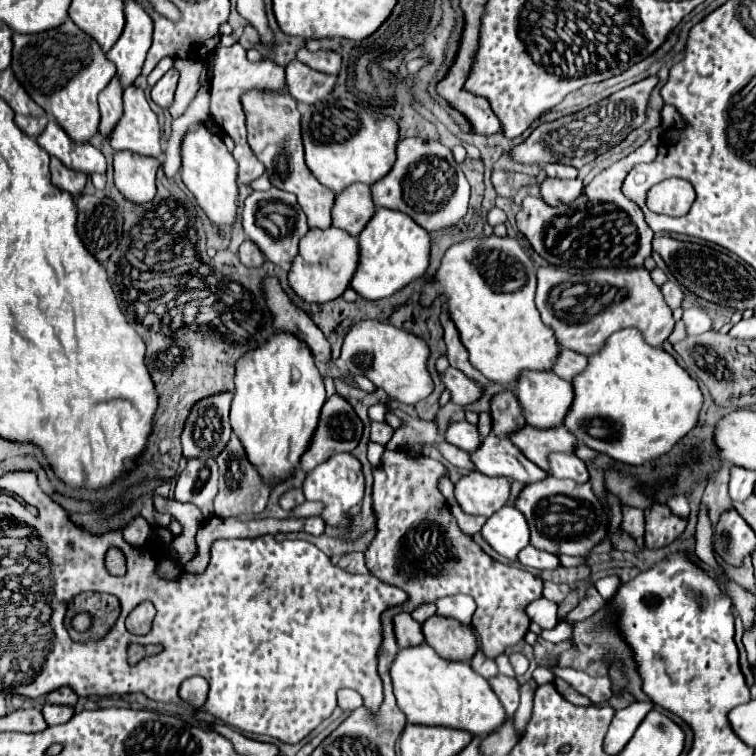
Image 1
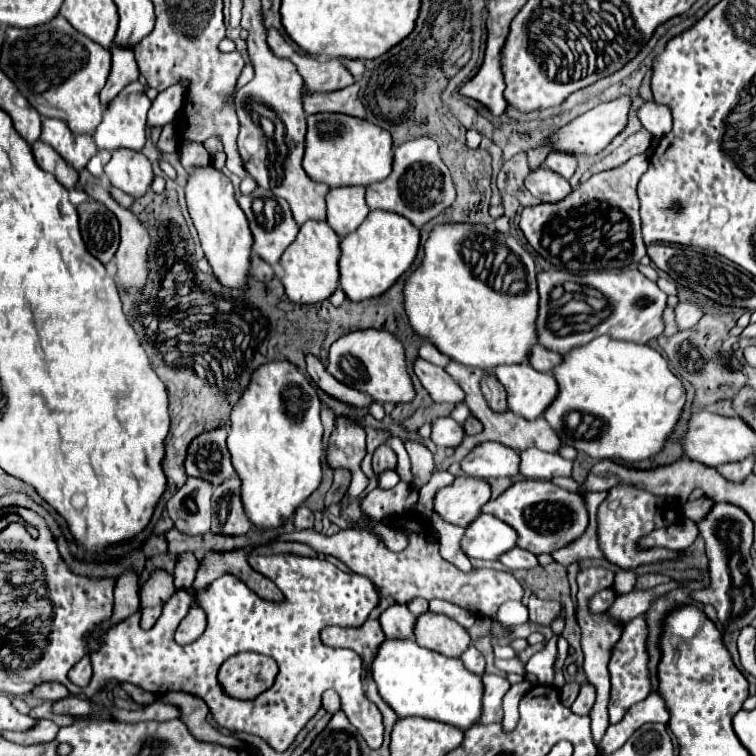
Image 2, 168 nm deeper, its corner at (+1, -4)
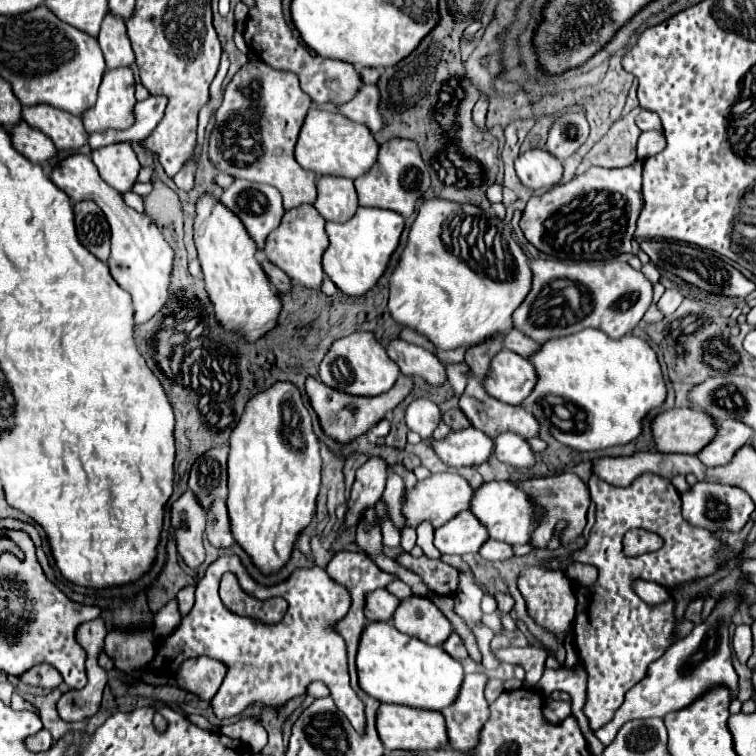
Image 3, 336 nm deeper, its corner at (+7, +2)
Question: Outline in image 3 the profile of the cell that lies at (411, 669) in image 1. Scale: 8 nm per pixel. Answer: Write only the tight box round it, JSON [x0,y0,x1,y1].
[358,622,464,710]

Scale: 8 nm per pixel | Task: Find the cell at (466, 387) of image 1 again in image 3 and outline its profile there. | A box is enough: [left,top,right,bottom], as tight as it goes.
[386,338,448,386]

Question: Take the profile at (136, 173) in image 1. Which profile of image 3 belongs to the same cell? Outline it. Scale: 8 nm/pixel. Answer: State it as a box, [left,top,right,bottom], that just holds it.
[90,142,140,192]

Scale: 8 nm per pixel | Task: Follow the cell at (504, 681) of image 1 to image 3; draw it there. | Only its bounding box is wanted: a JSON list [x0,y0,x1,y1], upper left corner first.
[442,674,490,754]

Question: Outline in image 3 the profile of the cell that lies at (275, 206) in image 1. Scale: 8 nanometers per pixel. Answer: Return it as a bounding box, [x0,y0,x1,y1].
[220,180,286,250]

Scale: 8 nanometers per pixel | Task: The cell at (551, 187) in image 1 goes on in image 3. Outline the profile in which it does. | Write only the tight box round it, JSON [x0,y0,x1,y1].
[516,150,562,188]

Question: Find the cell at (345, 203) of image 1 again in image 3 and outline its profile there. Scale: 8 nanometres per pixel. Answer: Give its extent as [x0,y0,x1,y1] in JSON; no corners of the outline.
[314,176,358,222]

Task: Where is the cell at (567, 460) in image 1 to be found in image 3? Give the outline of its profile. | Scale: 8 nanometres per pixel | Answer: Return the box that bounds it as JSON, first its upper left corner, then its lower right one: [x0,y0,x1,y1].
[494,432,536,470]

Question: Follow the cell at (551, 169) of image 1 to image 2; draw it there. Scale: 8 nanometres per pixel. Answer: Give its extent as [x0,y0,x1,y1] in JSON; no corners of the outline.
[544,150,576,180]

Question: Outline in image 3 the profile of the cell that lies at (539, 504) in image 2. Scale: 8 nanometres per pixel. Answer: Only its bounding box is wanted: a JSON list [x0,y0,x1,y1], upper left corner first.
[470,480,542,546]

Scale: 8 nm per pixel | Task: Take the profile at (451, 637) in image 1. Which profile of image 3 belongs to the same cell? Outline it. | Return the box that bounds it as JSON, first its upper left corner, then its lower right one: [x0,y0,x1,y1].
[392,596,454,646]

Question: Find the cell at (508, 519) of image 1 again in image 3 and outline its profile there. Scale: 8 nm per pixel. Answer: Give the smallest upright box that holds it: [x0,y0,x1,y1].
[434,510,488,556]

